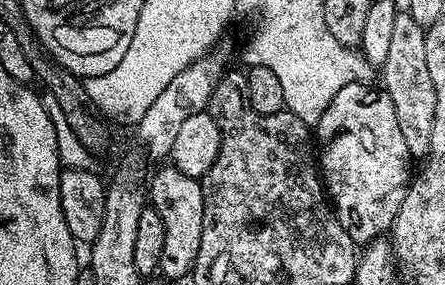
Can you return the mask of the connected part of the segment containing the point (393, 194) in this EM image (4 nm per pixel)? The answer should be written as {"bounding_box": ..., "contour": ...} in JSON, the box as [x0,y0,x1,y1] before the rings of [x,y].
{"bounding_box":[315,82,411,246],"contour":[[[358,82],[343,86],[343,90],[331,98],[327,110],[323,110],[315,122],[318,138],[329,140],[325,149],[319,152],[319,172],[323,177],[323,187],[337,214],[337,221],[357,246],[384,237],[392,229],[411,179],[406,129],[395,114],[395,102],[391,102],[391,98],[380,87],[372,88],[371,85],[369,82]]]}

